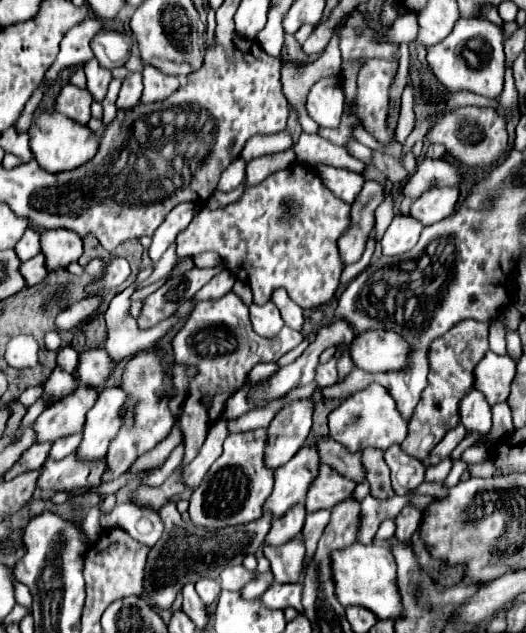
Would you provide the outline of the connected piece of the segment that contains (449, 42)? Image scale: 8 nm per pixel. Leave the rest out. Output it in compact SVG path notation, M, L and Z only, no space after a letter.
M459 19L453 31L433 49L427 49L427 61L433 75L449 91L473 91L477 95L495 99L503 91L505 75L505 53L501 27L487 19Z

